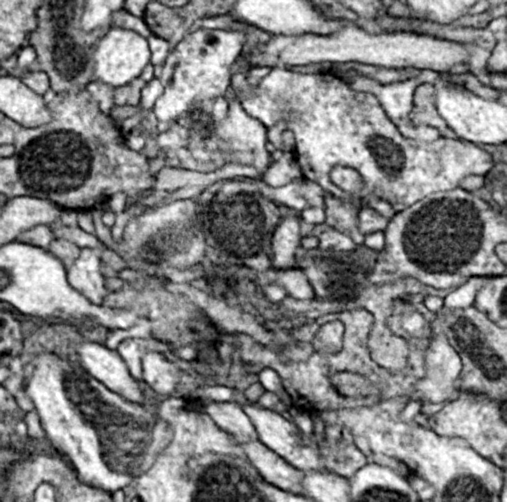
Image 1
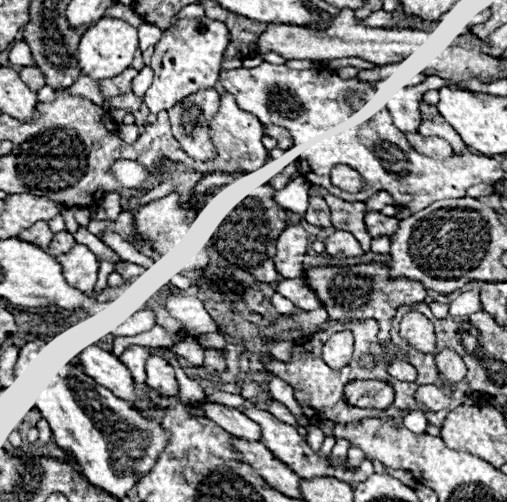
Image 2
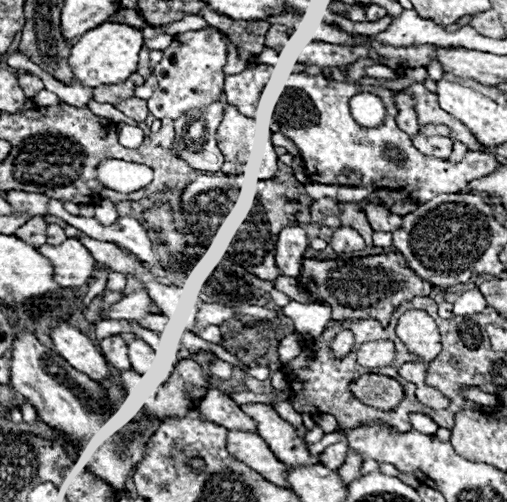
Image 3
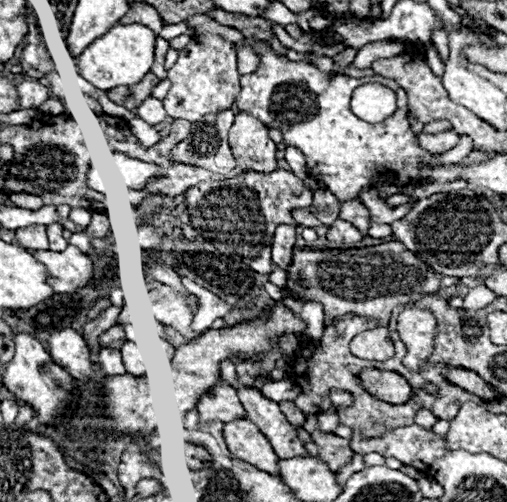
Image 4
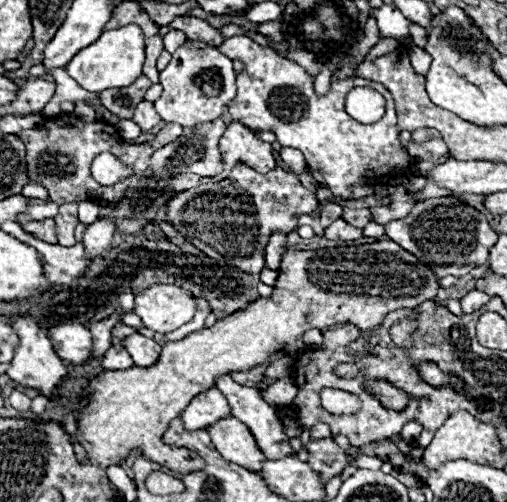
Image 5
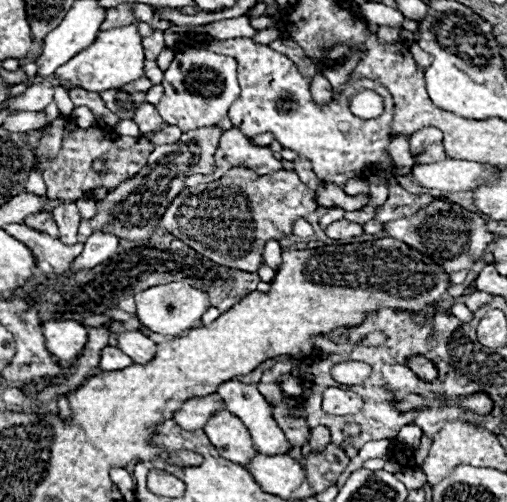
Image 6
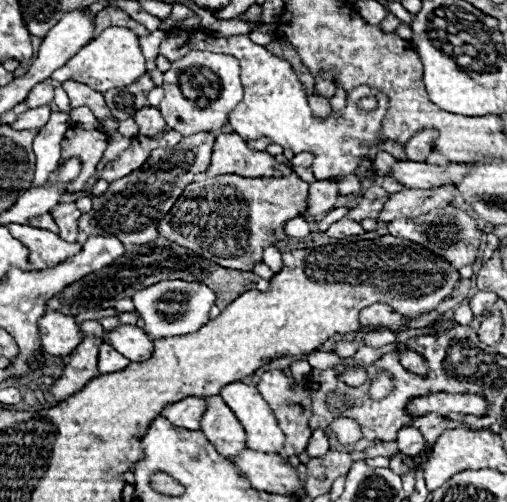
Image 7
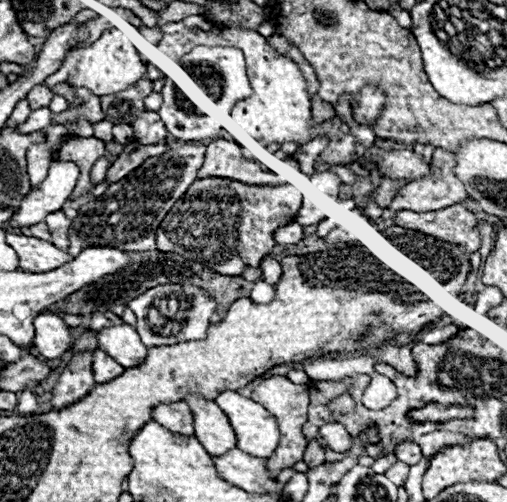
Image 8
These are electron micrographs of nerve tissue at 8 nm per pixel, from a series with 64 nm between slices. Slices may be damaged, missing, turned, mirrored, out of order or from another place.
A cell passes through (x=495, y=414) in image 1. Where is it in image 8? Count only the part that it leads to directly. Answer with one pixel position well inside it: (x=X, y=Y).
(x=479, y=460)

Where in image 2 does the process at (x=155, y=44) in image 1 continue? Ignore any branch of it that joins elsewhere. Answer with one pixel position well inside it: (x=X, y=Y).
(x=149, y=35)

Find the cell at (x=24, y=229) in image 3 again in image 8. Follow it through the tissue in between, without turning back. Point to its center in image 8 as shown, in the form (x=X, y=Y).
(x=41, y=231)

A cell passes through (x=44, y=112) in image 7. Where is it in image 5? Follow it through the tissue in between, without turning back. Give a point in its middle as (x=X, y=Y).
(x=8, y=125)

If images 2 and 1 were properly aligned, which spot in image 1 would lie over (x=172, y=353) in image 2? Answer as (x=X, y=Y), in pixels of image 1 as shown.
(x=166, y=347)

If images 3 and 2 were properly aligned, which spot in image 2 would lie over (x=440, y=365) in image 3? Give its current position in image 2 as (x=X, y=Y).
(x=436, y=366)

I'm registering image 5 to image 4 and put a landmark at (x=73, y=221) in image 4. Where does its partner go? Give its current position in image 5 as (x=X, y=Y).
(x=82, y=218)

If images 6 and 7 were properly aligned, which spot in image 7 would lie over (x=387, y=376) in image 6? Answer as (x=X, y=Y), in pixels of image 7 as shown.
(x=387, y=376)

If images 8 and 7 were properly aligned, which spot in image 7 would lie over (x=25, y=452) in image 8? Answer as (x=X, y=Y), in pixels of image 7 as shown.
(x=29, y=446)

